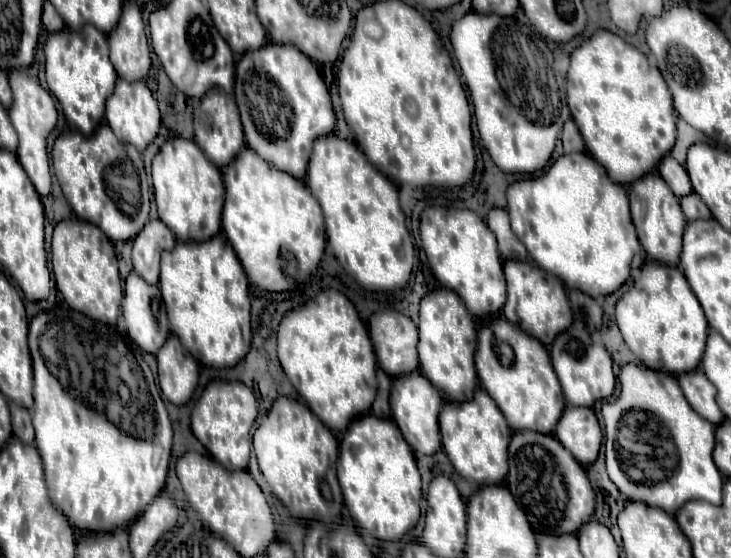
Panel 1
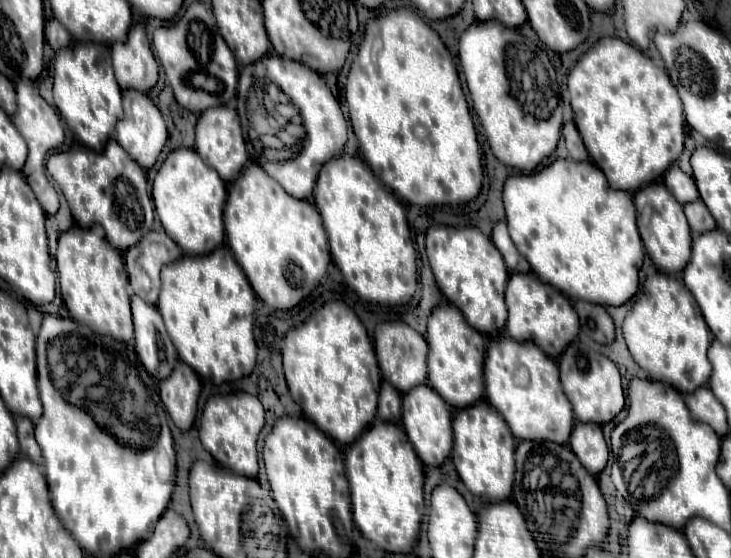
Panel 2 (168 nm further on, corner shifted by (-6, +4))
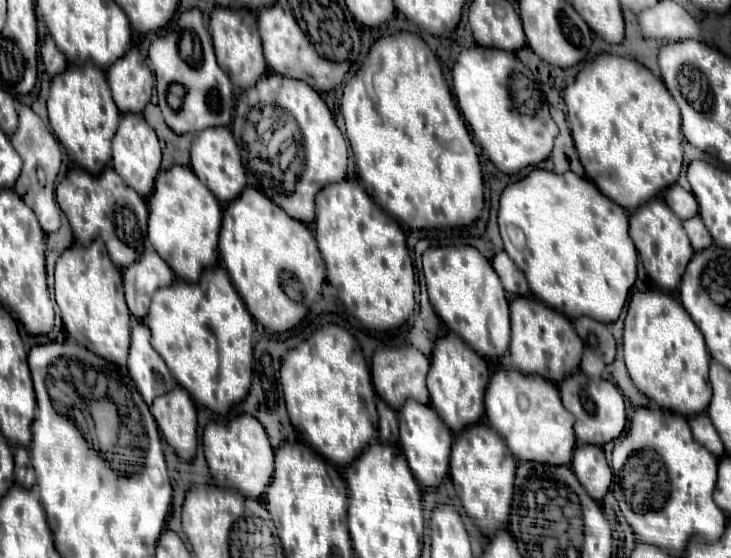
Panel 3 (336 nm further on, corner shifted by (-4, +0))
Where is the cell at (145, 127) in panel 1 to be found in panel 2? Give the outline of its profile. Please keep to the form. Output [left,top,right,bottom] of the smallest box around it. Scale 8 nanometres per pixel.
[116,90,168,168]

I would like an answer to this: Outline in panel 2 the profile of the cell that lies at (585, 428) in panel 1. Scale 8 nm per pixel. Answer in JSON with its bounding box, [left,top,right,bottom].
[568,420,610,474]

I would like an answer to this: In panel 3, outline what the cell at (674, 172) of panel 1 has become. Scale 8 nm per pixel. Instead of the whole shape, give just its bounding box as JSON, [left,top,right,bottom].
[664,184,698,220]

